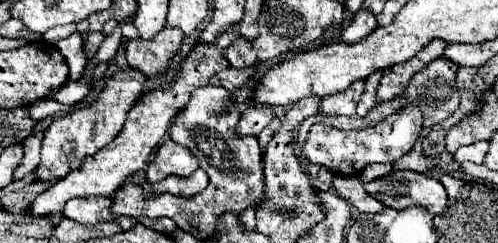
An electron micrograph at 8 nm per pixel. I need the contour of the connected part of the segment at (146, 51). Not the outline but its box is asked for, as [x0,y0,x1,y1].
[126,29,184,75]

